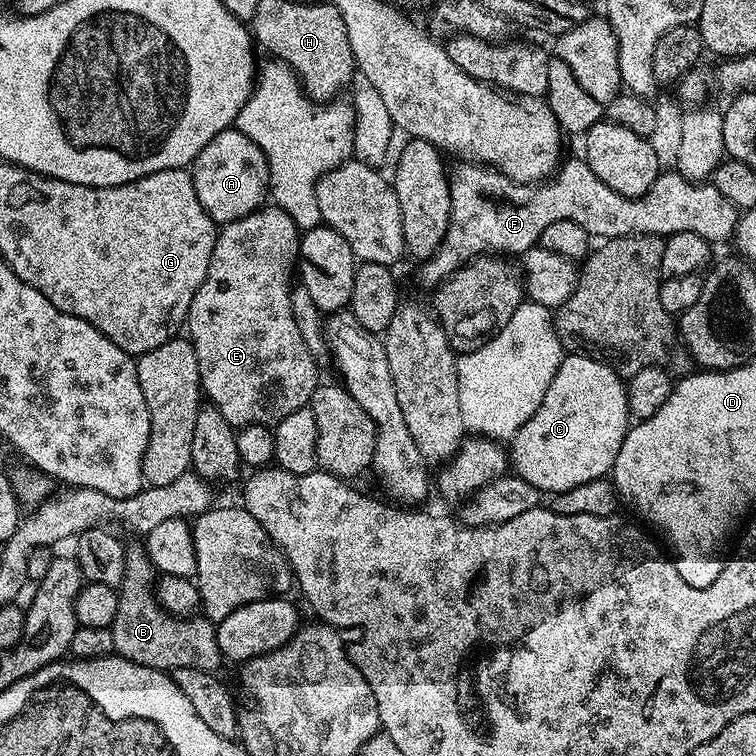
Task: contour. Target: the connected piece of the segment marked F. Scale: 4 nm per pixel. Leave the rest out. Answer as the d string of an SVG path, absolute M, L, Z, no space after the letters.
M576 158L576 160L567 160L568 159L565 159L563 163L557 167L555 173L547 177L543 182L537 182L531 186L525 187L523 190L516 190L520 192L514 193L512 200L495 200L494 197L488 196L488 175L490 175L490 172L487 167L481 166L475 162L456 162L460 164L451 165L450 175L448 177L448 185L450 186L450 222L448 223L446 234L438 246L438 250L434 250L434 254L419 265L421 282L424 283L429 290L435 290L439 288L448 277L453 276L456 271L464 267L464 265L468 264L470 261L475 260L478 256L483 256L485 254L512 254L508 252L522 254L526 250L530 250L539 245L540 235L542 234L542 230L546 230L546 226L551 226L553 222L562 222L563 220L578 222L578 226L582 226L582 230L586 230L589 237L592 238L596 238L596 236L600 236L599 238L611 238L613 236L663 236L667 238L674 234L682 234L683 232L698 234L703 240L709 242L715 242L715 240L731 241L733 237L735 237L736 224L741 218L741 213L722 194L718 194L718 190L711 182L687 180L684 176L673 174L671 171L668 173L668 170L664 170L661 171L660 177L654 182L654 186L650 186L650 190L646 194L642 194L641 196L623 196L622 194L618 194L618 190L610 190L610 186L606 186L606 182L602 182L602 178L598 178L598 174L594 174L594 170L590 170L590 166L584 159Z

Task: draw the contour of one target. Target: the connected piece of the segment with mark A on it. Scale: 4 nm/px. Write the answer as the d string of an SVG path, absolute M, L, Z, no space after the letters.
M235 126L219 132L196 155L190 165L190 171L194 182L194 194L198 194L202 210L210 214L217 226L240 220L243 216L257 211L269 195L267 158L258 145Z

